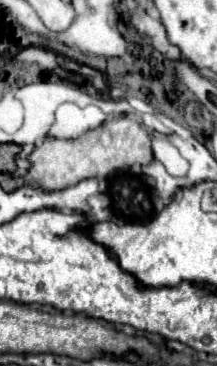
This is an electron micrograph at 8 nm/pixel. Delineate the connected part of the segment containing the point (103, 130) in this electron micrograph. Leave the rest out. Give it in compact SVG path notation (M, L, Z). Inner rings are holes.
M118 117L92 131L86 131L82 137L72 141L44 139L30 153L28 161L32 163L28 179L38 183L42 189L56 191L76 185L82 179L90 179L90 177L106 179L112 177L116 171L128 169L132 165L148 165L152 161L152 149L150 149L150 137L140 127L138 121L132 121L128 117Z

